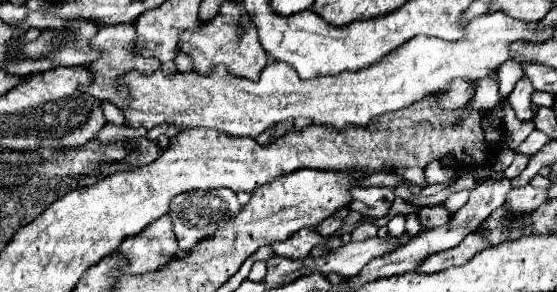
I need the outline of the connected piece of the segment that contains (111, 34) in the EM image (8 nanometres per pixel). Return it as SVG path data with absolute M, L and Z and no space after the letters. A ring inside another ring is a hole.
M119 24L119 26L101 26L99 32L91 38L91 48L97 50L101 56L99 60L91 62L91 74L93 74L93 82L87 86L81 86L81 90L97 100L109 100L115 106L121 106L127 102L127 88L119 88L117 86L117 78L125 76L131 70L139 70L141 74L153 74L153 70L157 70L157 60L153 58L143 58L139 56L133 48L131 48L131 38L135 38L135 28L127 26L127 24Z

